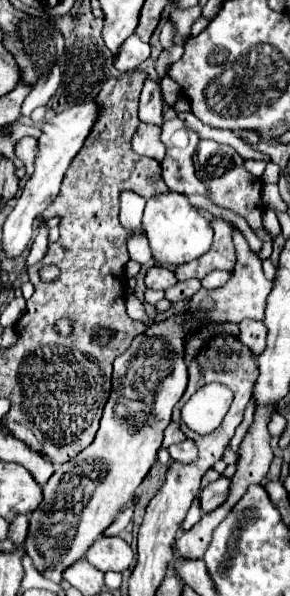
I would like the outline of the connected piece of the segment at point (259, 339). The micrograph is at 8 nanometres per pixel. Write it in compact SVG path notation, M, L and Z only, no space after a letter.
M244 319L240 323L240 335L238 335L240 343L246 345L254 357L258 357L264 351L266 345L266 327L264 323L254 323L250 319Z

